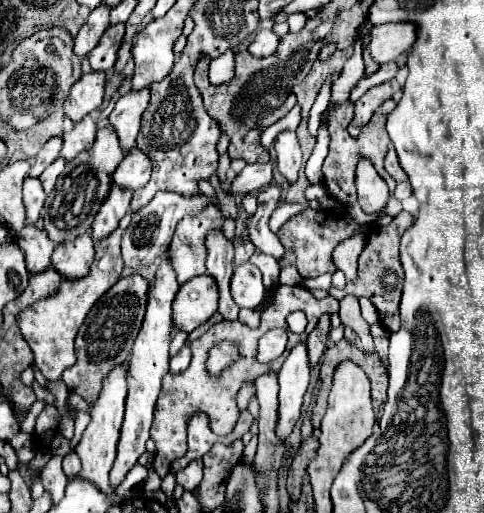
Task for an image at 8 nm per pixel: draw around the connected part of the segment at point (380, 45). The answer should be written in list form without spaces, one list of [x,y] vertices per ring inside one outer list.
[[[413,22],[381,24],[371,30],[371,56],[375,62],[385,64],[397,60],[401,54],[409,52],[417,38],[417,26]]]

